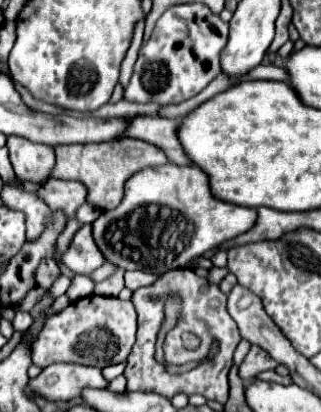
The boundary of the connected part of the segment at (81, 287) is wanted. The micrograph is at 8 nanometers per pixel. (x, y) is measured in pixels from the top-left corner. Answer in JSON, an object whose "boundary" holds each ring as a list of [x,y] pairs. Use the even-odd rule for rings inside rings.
{"boundary":[[[75,275],[71,279],[71,285],[67,289],[67,297],[69,301],[75,301],[75,299],[81,299],[81,297],[87,297],[93,293],[93,281],[87,279],[87,277],[81,277],[81,275]]]}

